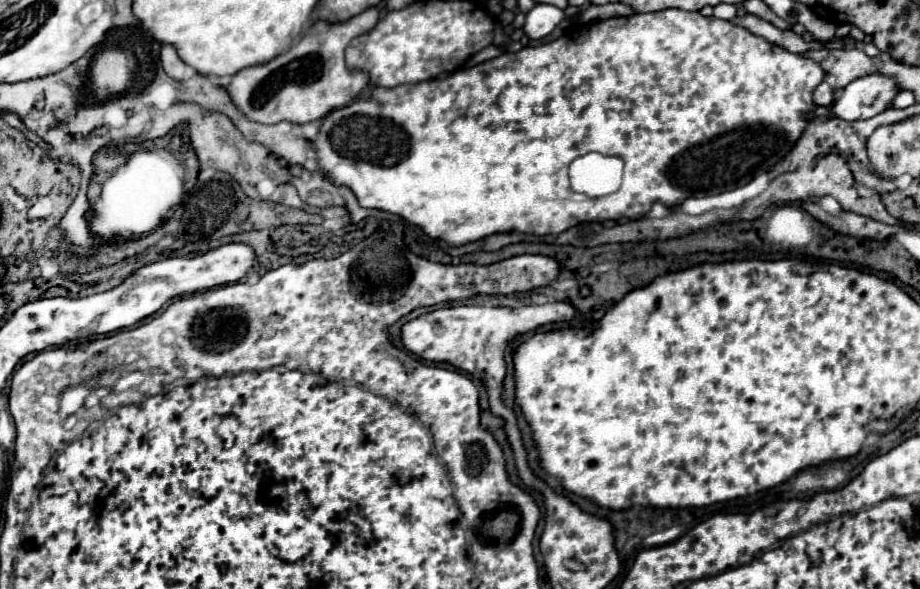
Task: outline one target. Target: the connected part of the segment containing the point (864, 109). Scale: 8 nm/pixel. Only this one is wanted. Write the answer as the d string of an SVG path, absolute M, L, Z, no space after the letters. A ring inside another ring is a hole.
M872 72L848 84L834 100L834 114L842 120L864 120L888 110L898 94L896 80L882 72Z

